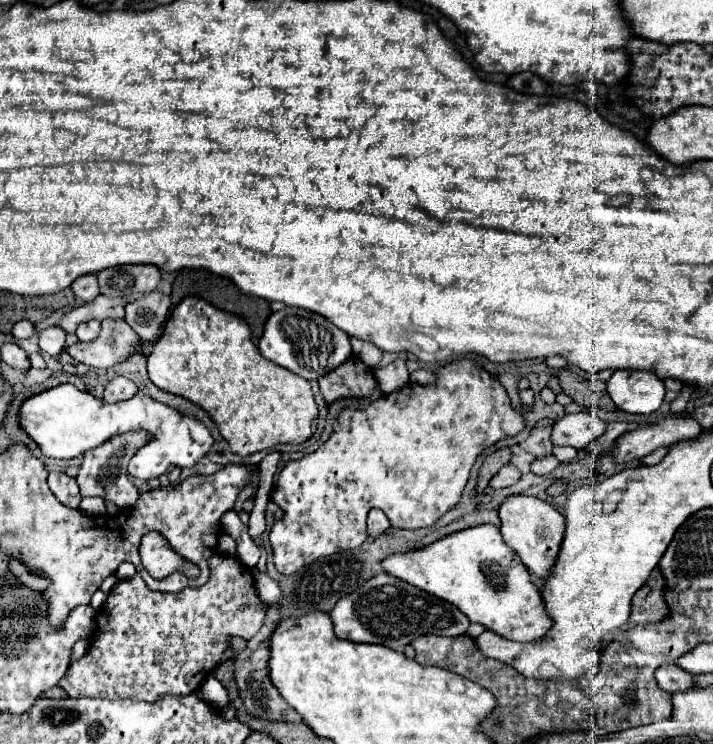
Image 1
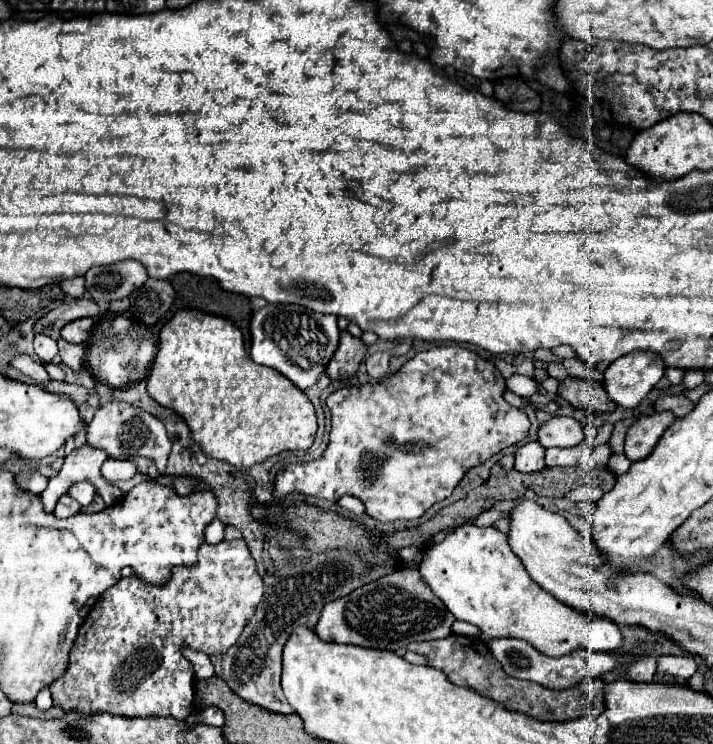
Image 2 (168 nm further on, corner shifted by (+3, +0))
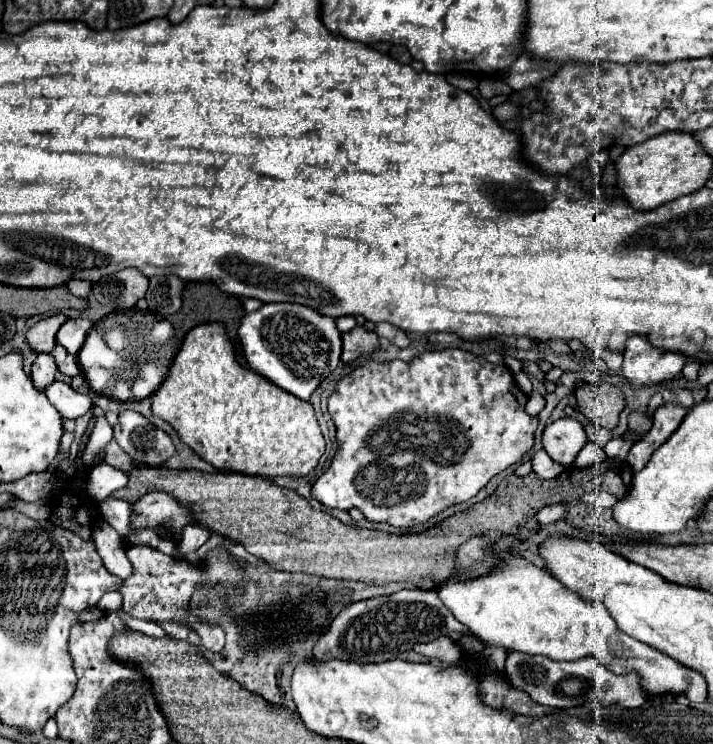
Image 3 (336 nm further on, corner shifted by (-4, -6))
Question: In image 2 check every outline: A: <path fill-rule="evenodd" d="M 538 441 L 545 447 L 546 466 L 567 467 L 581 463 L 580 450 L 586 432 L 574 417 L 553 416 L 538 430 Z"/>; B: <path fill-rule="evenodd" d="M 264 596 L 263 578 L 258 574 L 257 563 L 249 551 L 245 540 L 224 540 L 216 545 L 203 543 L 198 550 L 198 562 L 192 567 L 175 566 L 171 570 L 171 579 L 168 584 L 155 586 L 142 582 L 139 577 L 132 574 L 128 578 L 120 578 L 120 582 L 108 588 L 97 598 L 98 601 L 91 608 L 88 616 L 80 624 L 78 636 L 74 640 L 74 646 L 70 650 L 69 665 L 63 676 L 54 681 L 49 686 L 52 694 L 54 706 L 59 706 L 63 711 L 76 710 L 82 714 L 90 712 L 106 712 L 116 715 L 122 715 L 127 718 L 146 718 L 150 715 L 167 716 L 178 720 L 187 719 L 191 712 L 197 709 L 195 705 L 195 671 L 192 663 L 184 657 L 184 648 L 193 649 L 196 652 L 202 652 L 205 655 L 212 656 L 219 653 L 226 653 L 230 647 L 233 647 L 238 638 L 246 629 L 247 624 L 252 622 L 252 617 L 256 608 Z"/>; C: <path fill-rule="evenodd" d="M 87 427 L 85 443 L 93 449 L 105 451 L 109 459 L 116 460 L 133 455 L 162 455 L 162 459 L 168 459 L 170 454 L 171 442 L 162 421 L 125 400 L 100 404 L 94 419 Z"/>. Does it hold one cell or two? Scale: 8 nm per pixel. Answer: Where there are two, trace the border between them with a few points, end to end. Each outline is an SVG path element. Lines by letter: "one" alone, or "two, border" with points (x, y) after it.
A: two, border (579, 447), (576, 445), (571, 447), (545, 448)
B: one
C: one

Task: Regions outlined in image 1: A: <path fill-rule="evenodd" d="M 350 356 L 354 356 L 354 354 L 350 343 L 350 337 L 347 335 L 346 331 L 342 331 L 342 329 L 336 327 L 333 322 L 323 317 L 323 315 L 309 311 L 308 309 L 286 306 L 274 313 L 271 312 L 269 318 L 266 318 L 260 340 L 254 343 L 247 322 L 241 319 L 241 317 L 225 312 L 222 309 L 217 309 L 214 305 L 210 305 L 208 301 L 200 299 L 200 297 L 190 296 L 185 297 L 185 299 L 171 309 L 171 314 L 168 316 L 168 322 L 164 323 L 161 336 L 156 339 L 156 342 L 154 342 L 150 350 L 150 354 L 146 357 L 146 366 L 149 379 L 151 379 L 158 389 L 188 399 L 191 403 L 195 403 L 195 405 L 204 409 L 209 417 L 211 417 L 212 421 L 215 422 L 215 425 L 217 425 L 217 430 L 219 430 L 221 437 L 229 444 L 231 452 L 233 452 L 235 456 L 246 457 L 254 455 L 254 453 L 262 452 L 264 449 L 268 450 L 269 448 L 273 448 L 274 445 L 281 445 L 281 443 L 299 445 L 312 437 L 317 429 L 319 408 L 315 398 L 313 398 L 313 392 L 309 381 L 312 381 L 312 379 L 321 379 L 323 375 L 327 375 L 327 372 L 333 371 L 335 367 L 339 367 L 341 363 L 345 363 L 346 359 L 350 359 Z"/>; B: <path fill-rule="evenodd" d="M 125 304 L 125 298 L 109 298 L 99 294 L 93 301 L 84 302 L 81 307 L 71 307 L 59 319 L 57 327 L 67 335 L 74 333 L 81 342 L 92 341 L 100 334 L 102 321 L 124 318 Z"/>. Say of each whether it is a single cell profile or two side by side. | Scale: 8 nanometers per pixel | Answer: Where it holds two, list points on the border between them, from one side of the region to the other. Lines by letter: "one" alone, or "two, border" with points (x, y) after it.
A: two, border (257, 343), (257, 349), (267, 359), (288, 368), (308, 381)
B: two, border (100, 322), (97, 319), (81, 322), (76, 327), (75, 333)

